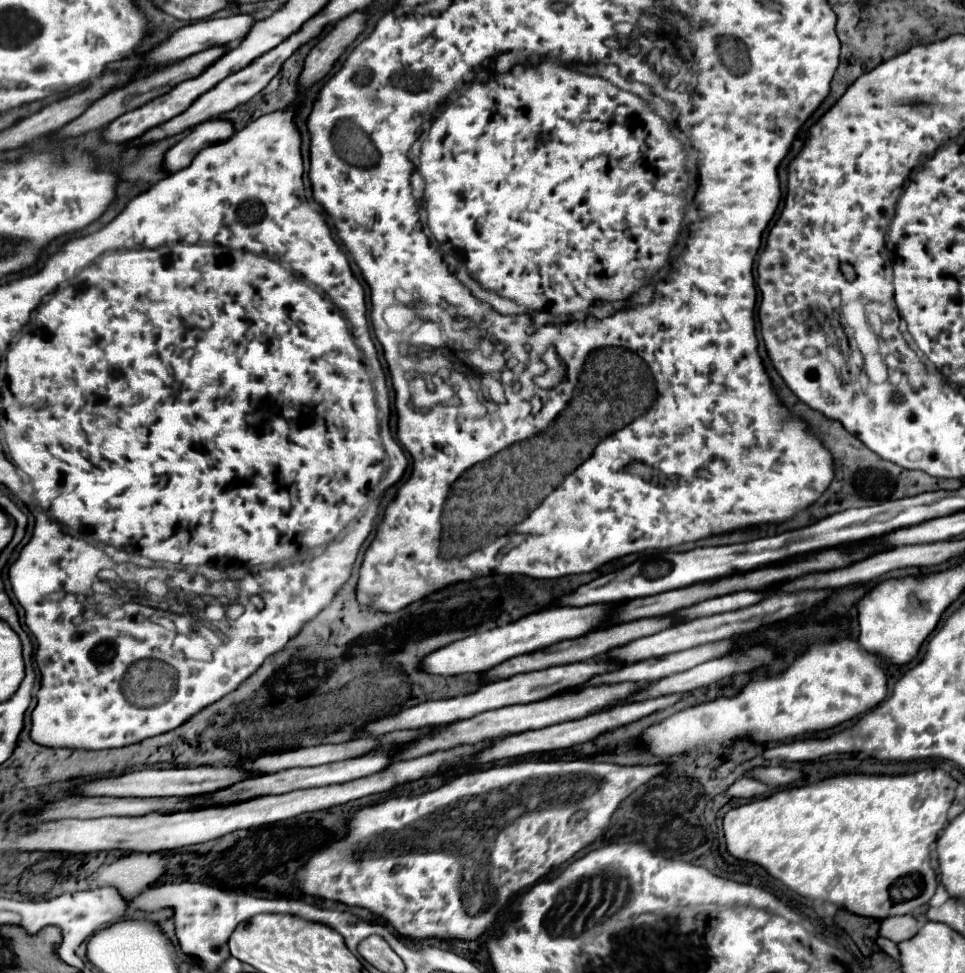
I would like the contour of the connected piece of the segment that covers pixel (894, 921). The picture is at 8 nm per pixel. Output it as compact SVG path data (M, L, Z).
M904 914L904 916L888 916L880 922L880 936L892 940L892 942L902 942L902 940L908 940L912 938L916 932L920 930L918 926L918 920L910 914Z

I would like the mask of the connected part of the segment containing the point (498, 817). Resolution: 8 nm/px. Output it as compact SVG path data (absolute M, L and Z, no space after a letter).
M526 760L460 776L432 792L412 798L392 798L356 812L348 836L316 852L302 866L298 872L300 888L312 896L368 908L386 918L402 936L416 942L426 938L474 940L508 906L512 894L532 886L558 868L558 864L594 842L606 830L618 804L658 774L660 768L652 764L618 766L582 760L564 764Z

